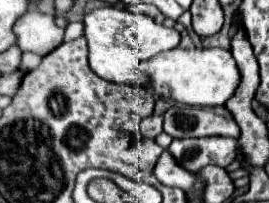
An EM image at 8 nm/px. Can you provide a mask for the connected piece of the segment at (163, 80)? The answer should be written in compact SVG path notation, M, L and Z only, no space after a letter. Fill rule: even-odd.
M212 47L212 49L174 49L160 53L158 57L140 65L144 73L150 75L154 93L164 99L174 99L186 105L198 107L222 107L236 93L240 85L240 73L230 51Z

